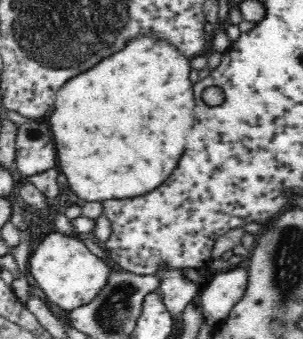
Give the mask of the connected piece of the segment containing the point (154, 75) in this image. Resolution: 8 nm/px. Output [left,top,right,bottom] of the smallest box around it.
[50,34,195,201]

